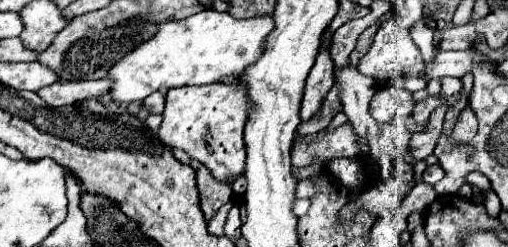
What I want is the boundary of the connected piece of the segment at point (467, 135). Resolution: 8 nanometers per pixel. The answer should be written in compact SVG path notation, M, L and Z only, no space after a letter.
M467 103L458 116L451 136L459 141L460 144L466 144L475 136L477 128L478 122L476 116Z

